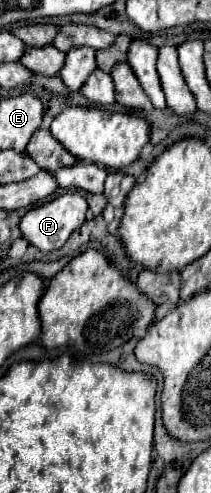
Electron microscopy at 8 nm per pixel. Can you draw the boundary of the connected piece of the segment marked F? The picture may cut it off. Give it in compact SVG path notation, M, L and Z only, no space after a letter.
M71 192L71 194L61 194L55 200L41 204L37 208L31 208L23 218L21 218L21 232L23 238L33 244L35 248L39 248L41 252L53 252L57 248L61 248L67 238L71 236L71 232L75 232L83 222L85 222L85 212L87 212L87 200L83 194L79 192Z

